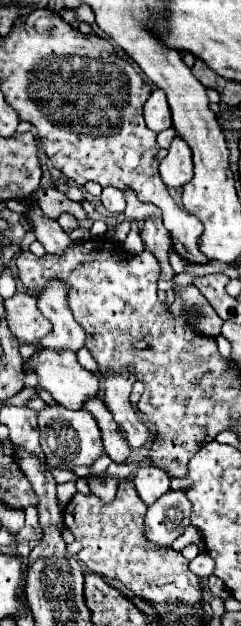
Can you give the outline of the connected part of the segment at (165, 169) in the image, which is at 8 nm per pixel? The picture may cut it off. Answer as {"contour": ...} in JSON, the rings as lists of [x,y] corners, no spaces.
{"contour":[[[179,137],[173,139],[167,157],[159,163],[159,173],[161,179],[165,183],[165,187],[183,187],[185,183],[189,183],[193,179],[193,161],[191,161],[191,153],[187,149],[189,145],[185,145],[185,141],[181,141]]]}

